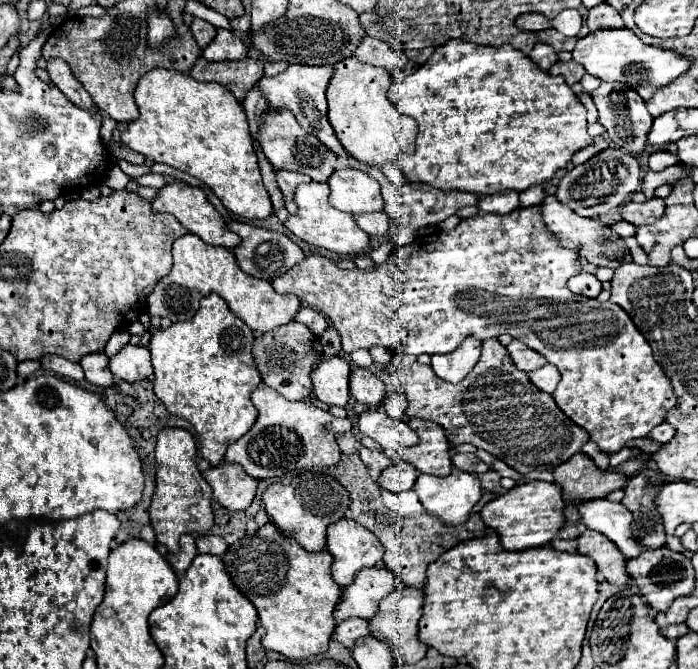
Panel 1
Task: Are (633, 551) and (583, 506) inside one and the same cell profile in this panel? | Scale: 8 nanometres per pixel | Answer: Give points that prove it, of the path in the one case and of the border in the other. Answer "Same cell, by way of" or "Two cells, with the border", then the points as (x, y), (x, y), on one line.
Same cell, by way of (609, 528)

